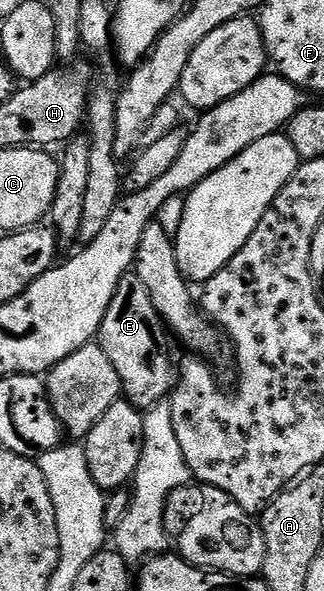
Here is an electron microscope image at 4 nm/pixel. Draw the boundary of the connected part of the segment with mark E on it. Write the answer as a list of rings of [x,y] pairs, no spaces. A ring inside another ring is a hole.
[[[126,274],[121,284],[117,284],[117,292],[113,292],[113,304],[109,304],[105,320],[101,320],[97,344],[109,356],[113,368],[117,368],[117,376],[121,376],[122,397],[138,410],[150,410],[175,388],[177,366],[171,363],[167,338],[168,331],[153,304],[153,296],[149,296],[149,288],[145,288],[141,276]]]

